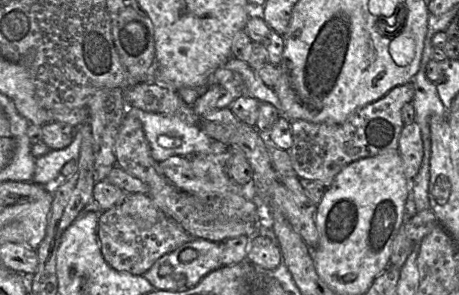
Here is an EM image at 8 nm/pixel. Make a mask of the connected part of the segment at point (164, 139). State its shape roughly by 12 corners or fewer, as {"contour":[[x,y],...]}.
{"contour":[[128,108],[157,162],[213,148],[197,125]]}

